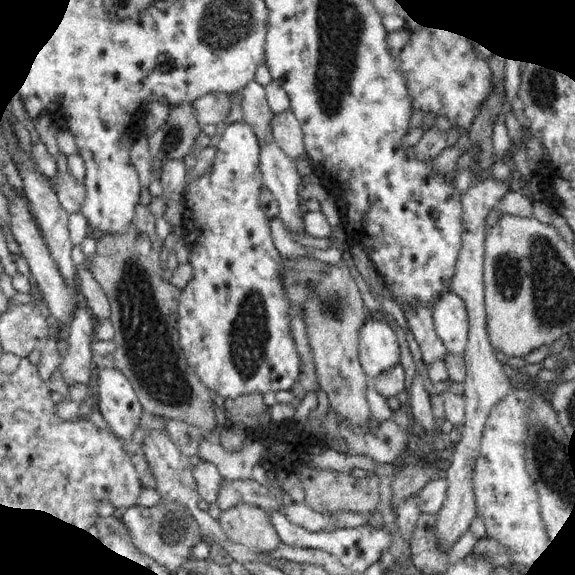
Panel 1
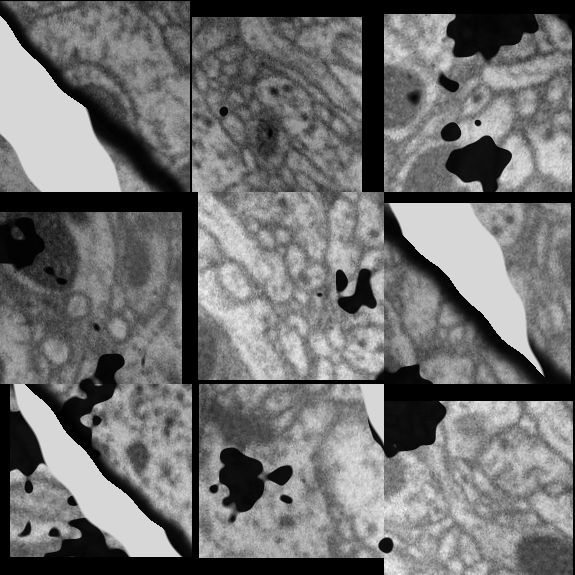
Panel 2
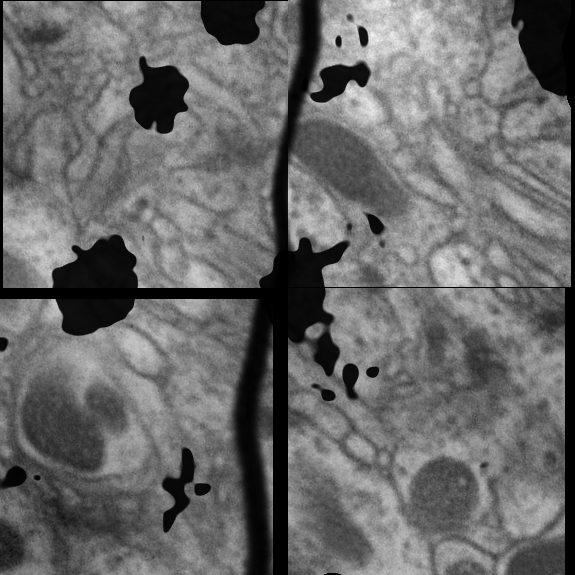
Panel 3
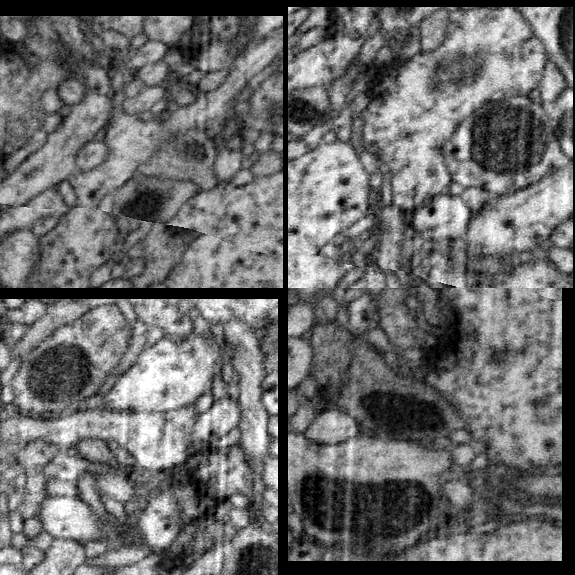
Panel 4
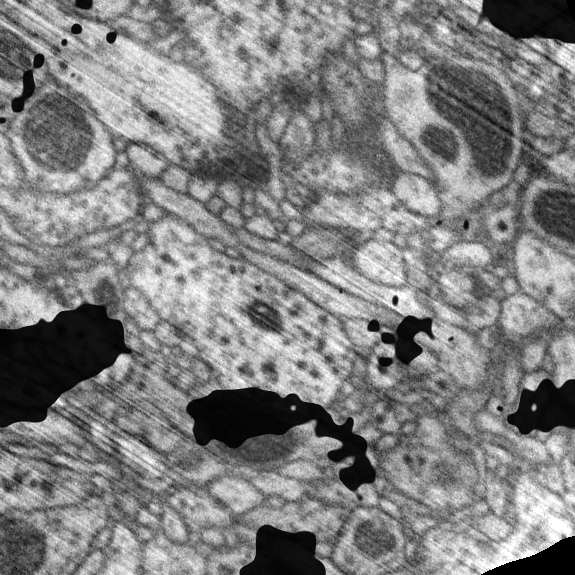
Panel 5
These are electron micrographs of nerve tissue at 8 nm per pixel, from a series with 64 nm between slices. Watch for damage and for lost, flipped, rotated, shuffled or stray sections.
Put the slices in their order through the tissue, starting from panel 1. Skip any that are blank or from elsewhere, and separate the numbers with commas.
1, 3, 5, 2, 4

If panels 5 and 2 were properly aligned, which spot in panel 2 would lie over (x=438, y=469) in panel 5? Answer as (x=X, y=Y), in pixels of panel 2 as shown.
(x=387, y=479)

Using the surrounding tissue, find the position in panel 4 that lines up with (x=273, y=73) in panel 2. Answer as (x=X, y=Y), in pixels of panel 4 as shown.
(x=245, y=105)

